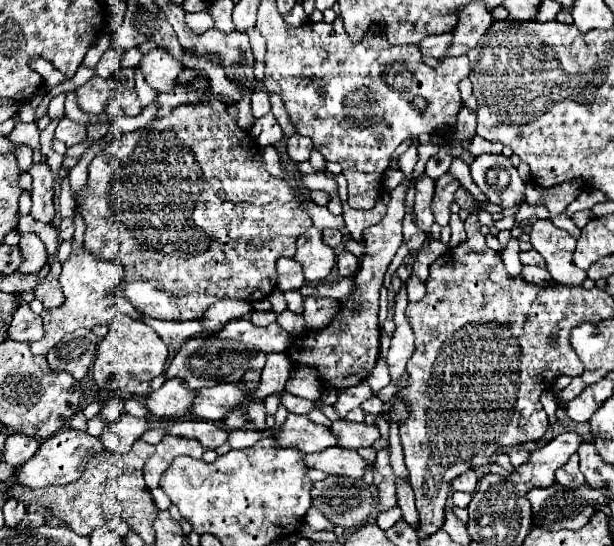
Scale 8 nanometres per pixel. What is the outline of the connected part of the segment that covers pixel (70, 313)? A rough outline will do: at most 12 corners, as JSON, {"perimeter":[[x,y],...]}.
{"perimeter":[[81,247],[63,263],[65,301],[43,311],[47,351],[79,327],[139,317],[115,295],[123,267]]}

